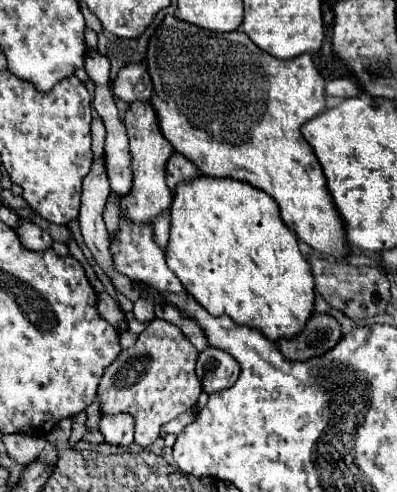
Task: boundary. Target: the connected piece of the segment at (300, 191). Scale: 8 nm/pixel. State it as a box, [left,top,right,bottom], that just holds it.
[146,17,350,259]

